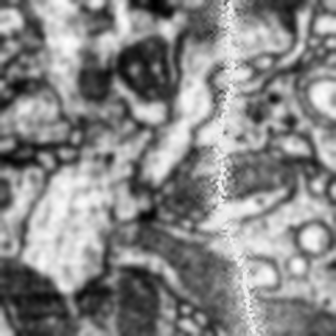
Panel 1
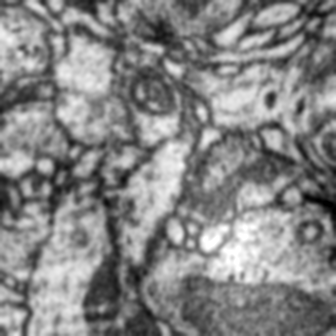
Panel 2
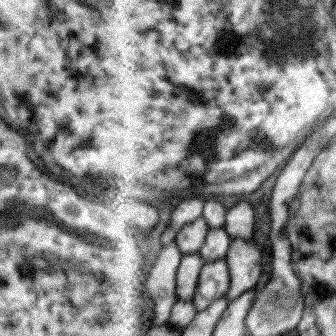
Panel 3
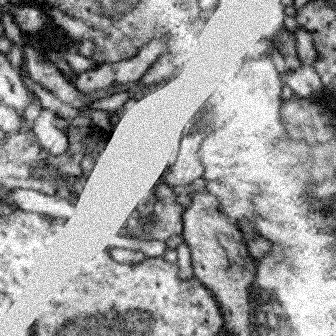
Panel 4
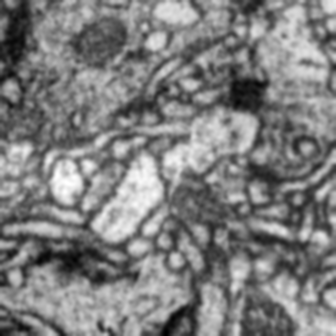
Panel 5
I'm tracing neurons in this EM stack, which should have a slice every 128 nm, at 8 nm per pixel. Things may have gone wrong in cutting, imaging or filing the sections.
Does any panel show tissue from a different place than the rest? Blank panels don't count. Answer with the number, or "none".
3

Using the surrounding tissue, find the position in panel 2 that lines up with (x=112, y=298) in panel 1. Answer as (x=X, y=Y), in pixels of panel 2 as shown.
(x=120, y=319)

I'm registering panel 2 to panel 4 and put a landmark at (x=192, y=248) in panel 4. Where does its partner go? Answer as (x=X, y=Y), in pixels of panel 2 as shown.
(x=166, y=238)

